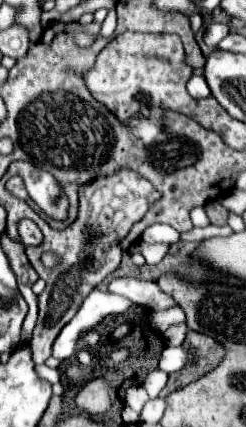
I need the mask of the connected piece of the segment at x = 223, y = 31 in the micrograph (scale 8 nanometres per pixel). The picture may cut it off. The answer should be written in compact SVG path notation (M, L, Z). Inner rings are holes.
M211 23L205 31L205 37L203 41L209 45L209 47L217 47L217 43L229 33L229 25L225 23Z

